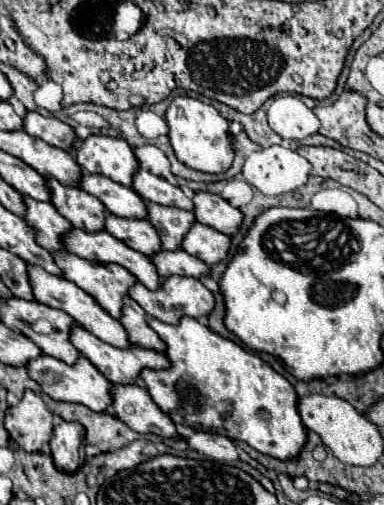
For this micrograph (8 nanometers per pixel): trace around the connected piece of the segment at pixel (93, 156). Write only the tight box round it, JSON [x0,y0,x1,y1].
[76,134,138,186]

